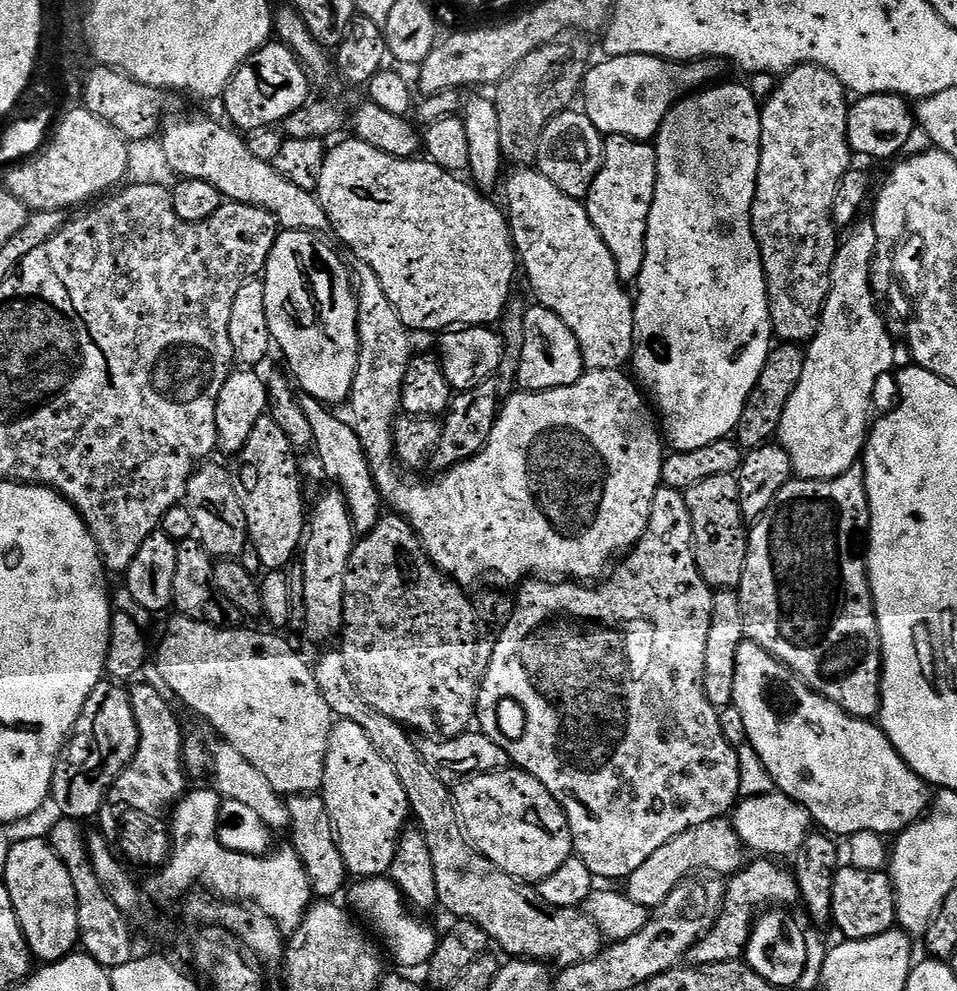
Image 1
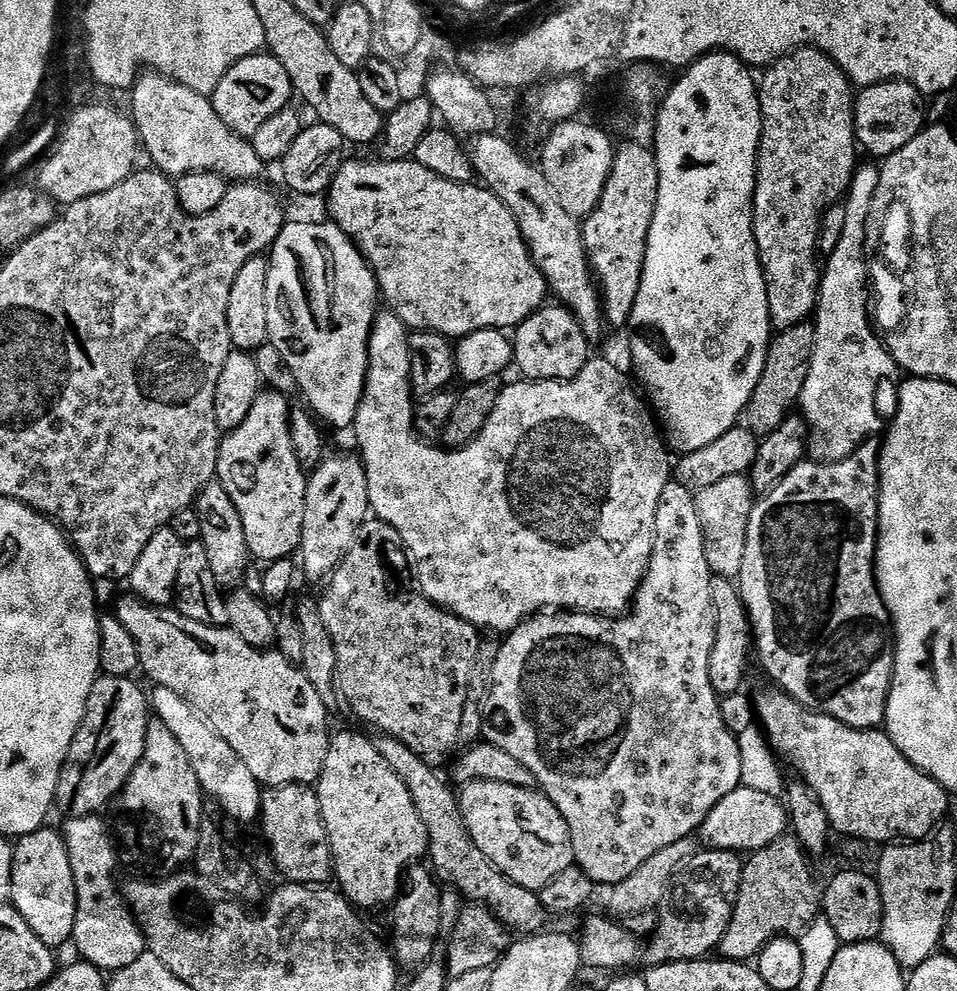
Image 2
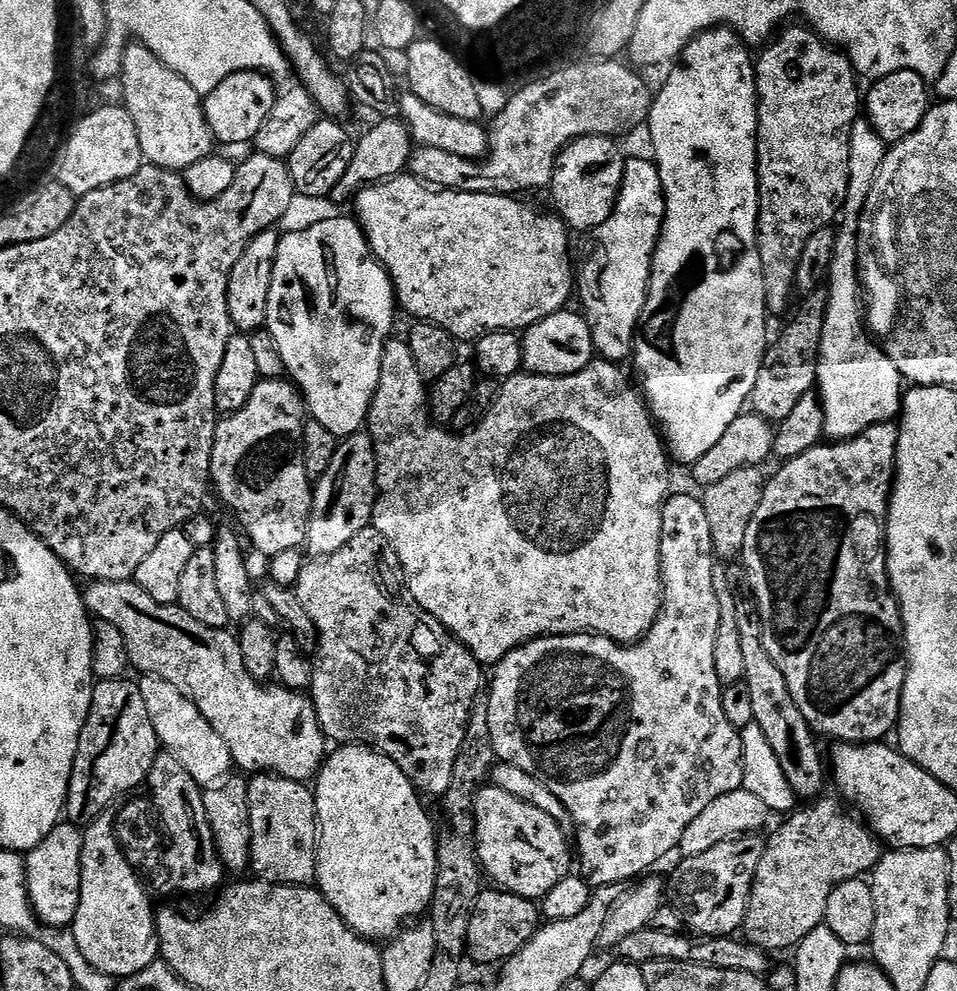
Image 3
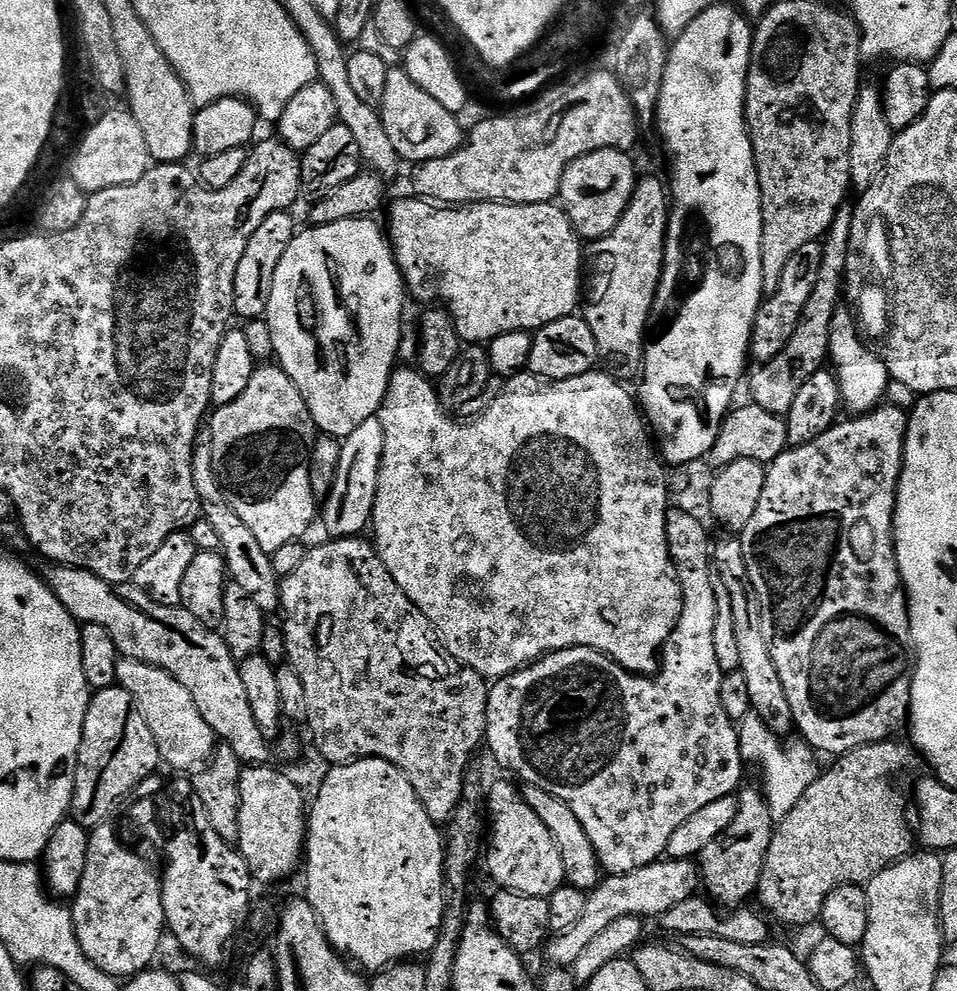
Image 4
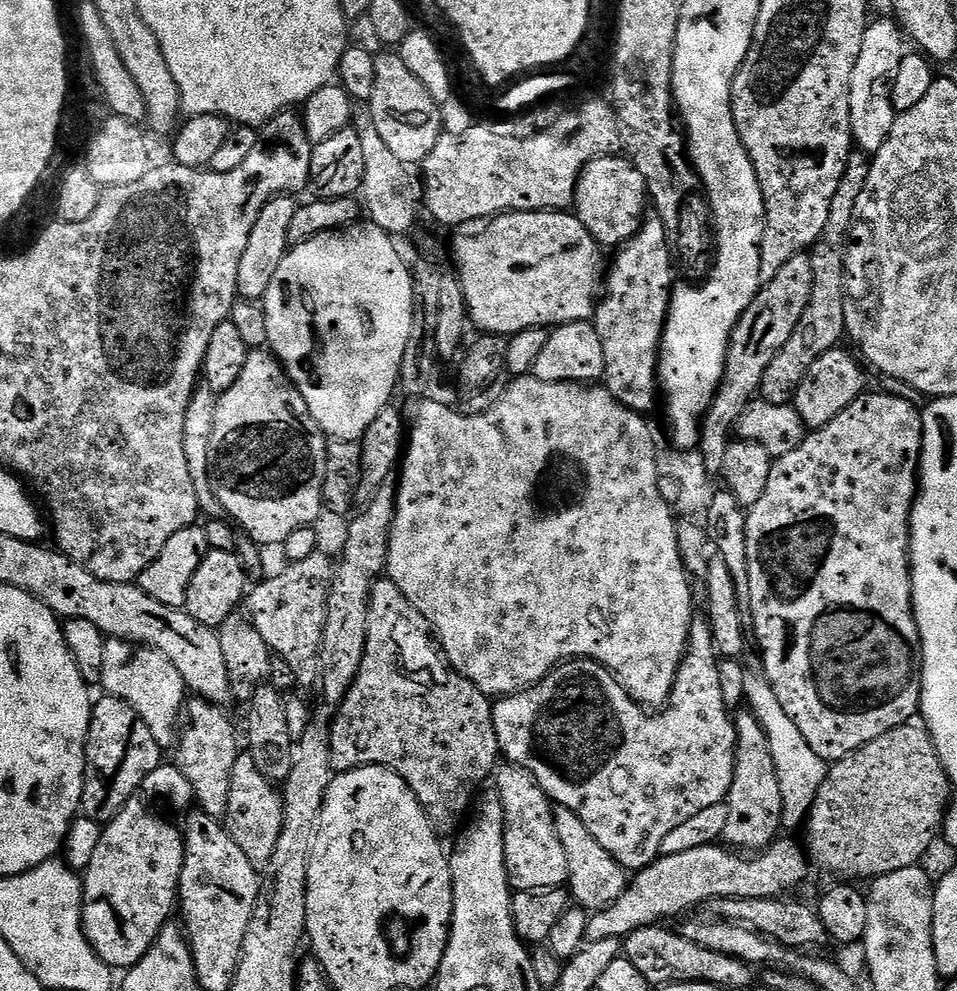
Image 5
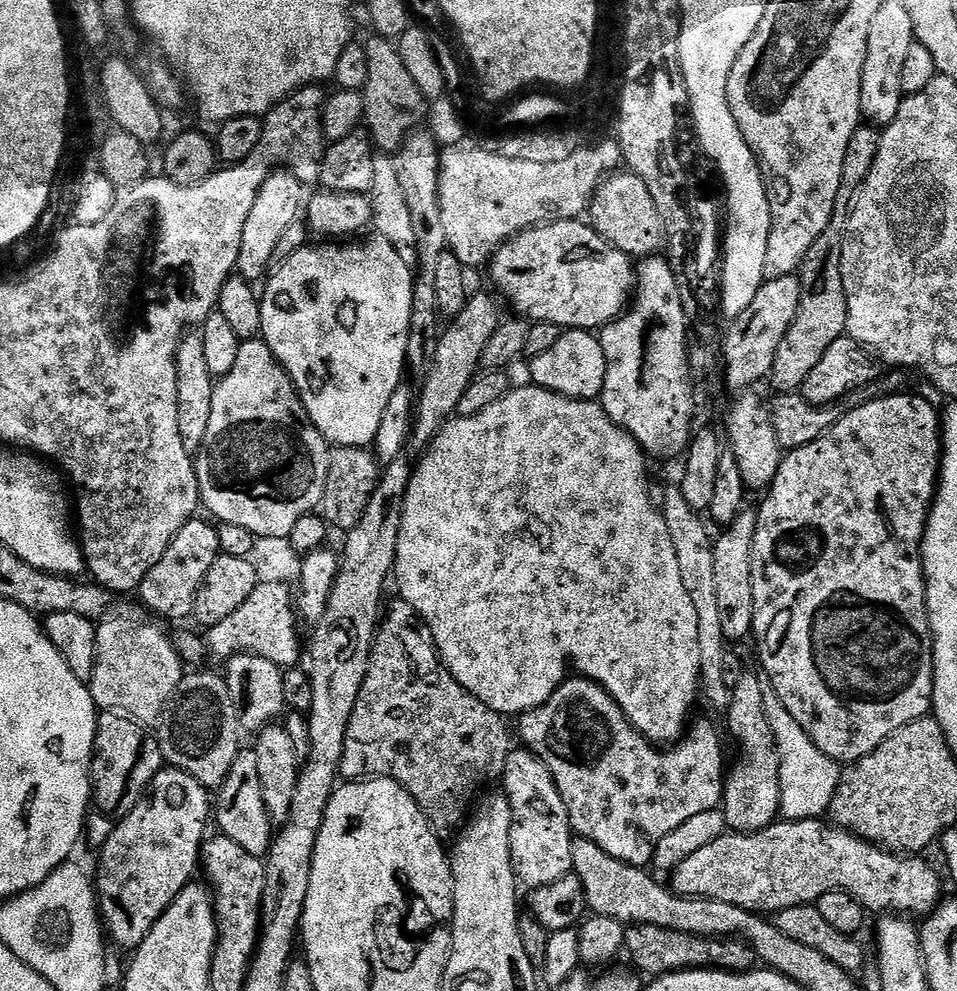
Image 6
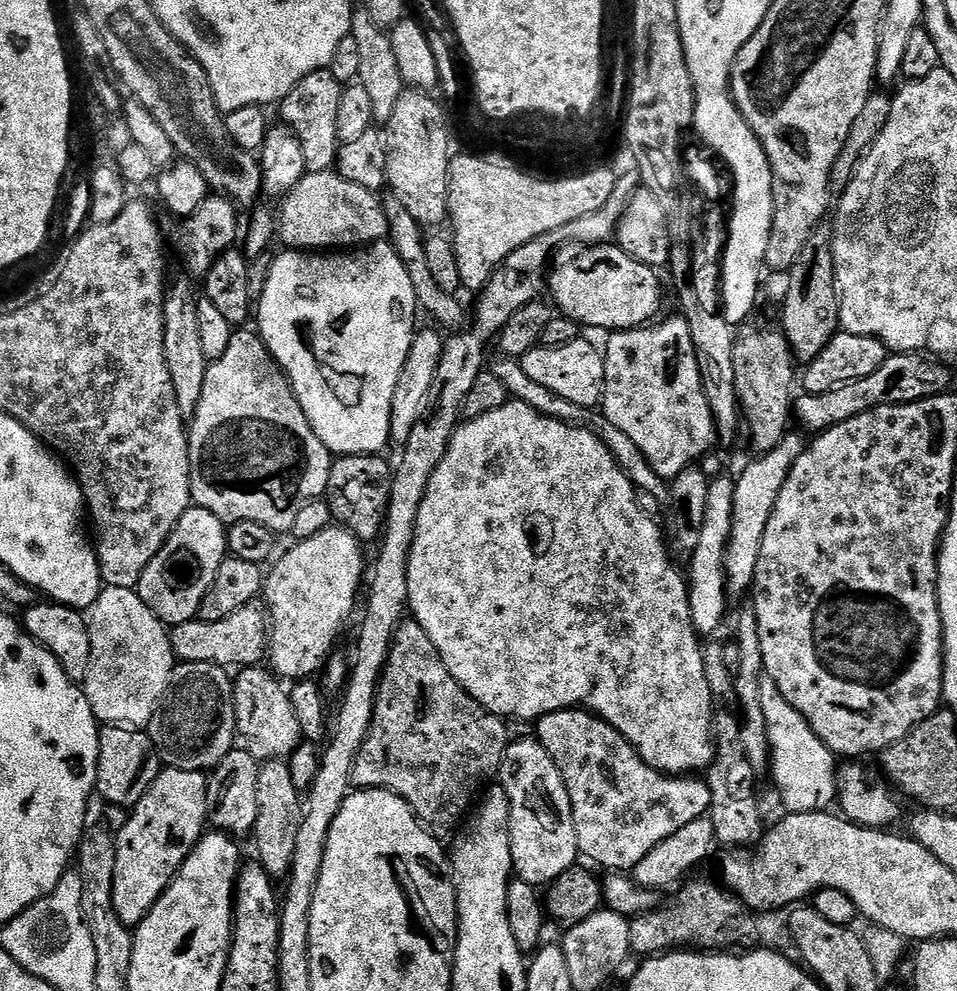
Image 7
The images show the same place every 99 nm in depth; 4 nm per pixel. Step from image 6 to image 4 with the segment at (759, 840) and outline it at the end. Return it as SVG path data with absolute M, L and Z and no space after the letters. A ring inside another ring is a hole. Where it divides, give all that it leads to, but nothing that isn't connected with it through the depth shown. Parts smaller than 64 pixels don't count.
M661 858L650 866L642 866L638 870L630 870L630 874L621 876L605 875L597 888L588 893L586 910L570 930L553 935L547 941L548 956L556 966L570 966L578 962L579 956L590 946L591 940L598 938L610 922L618 922L618 918L639 916L641 918L658 918L672 906L686 902L698 888L698 868L692 860L674 860Z

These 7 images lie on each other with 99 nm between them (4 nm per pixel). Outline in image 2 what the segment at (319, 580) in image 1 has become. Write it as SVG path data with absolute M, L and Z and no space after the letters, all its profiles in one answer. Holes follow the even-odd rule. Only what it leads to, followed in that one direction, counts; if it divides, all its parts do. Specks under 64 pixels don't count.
M329 455L315 465L314 471L308 476L306 490L306 510L302 518L302 538L298 556L304 559L302 572L312 580L324 582L335 572L344 555L350 550L358 530L369 519L368 483L366 470L359 455Z

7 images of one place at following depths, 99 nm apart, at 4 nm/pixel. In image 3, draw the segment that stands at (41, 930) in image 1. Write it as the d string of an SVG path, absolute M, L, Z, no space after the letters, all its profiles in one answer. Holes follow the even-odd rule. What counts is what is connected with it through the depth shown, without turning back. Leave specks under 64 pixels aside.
M61 822L26 854L24 869L32 911L41 925L67 929L78 914L78 898L82 882L82 842L84 833L71 822Z

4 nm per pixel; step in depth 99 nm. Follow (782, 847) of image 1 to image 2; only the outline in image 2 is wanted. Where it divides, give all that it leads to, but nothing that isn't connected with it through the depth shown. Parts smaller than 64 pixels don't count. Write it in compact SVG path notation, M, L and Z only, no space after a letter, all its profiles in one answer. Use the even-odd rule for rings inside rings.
M746 787L735 788L704 820L700 827L699 835L709 849L718 852L735 852L737 854L751 854L770 846L779 836L789 831L787 807L777 797L770 794L761 794L758 790L750 790Z

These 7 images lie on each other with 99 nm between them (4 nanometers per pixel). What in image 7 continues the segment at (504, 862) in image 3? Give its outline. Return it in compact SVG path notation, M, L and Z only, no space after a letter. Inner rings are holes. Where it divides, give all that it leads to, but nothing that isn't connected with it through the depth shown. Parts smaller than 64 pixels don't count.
M535 738L513 739L504 751L498 784L510 798L508 829L515 875L537 886L551 884L578 860L570 794L554 758Z

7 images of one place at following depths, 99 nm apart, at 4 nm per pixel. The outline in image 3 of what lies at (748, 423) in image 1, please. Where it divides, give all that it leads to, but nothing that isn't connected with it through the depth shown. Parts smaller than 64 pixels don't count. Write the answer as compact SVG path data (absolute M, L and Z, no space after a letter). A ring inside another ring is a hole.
M821 286L803 297L800 305L795 305L791 313L792 321L780 332L780 337L773 339L767 345L764 353L764 361L758 370L758 382L754 382L750 408L757 416L769 422L785 420L794 410L794 405L802 399L802 394L813 391L816 388L816 367L820 357L820 343L822 342L822 326L826 326L826 310L828 309L828 289Z

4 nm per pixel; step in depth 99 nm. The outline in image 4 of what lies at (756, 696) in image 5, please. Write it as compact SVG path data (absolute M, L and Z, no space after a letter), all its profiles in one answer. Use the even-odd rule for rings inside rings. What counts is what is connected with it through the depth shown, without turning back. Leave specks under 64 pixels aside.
M754 711L738 721L738 731L740 733L740 753L744 763L748 766L757 764L760 767L760 772L764 775L762 791L770 806L773 821L778 822L786 818L786 814L790 814L794 806L798 806L802 794L806 794L806 790L810 790L810 786L815 782L818 775L817 753L809 748L803 739L796 738L791 742L785 742L781 737L774 735L766 726L764 719Z

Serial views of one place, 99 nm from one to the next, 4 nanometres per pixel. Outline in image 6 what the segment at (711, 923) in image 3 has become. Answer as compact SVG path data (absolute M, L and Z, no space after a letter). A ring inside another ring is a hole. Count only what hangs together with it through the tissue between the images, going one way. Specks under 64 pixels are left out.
M745 670L732 687L730 706L726 713L728 732L740 751L740 757L731 761L724 781L722 811L725 825L734 832L761 832L777 823L780 816L780 759L774 730L766 714L766 698L762 694L762 679L752 670Z

